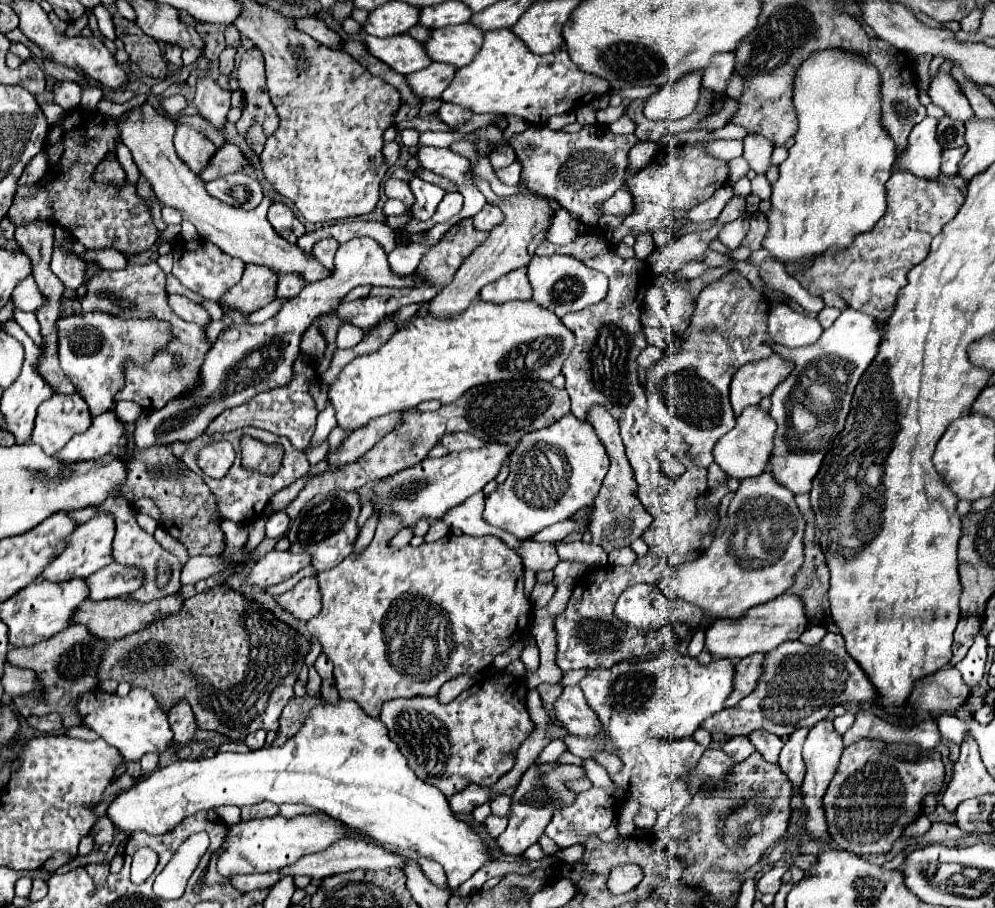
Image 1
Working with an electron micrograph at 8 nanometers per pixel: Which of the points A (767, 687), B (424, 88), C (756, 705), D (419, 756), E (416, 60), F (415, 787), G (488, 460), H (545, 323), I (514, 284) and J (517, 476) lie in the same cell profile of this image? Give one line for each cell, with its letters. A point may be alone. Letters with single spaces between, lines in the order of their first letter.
A C
B
D
E
F
G
H
I
J

